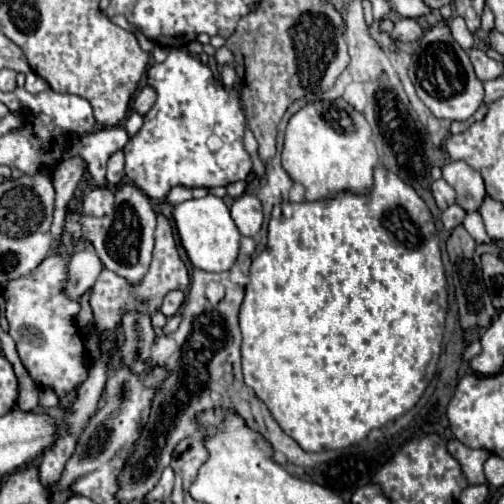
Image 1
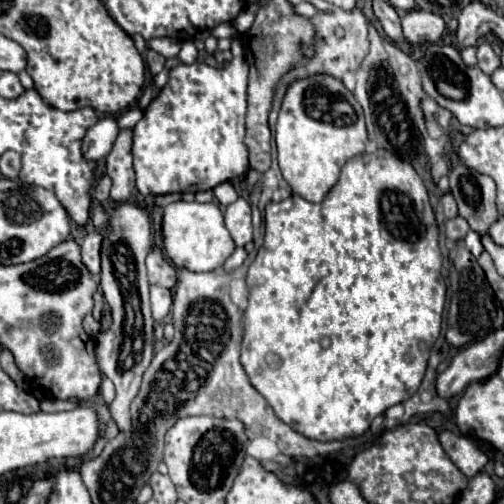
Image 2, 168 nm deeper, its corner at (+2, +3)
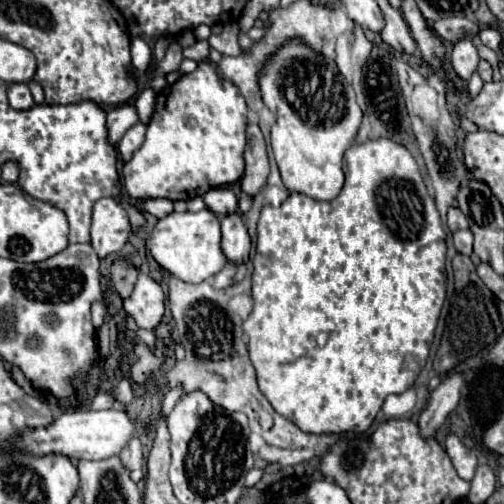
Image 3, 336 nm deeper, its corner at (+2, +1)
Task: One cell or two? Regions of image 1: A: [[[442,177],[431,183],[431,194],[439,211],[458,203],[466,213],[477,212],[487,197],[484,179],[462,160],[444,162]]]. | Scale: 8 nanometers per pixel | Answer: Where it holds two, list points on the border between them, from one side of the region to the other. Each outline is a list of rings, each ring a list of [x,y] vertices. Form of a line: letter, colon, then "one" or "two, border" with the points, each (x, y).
A: two, border (441, 178), (455, 192), (455, 202)

